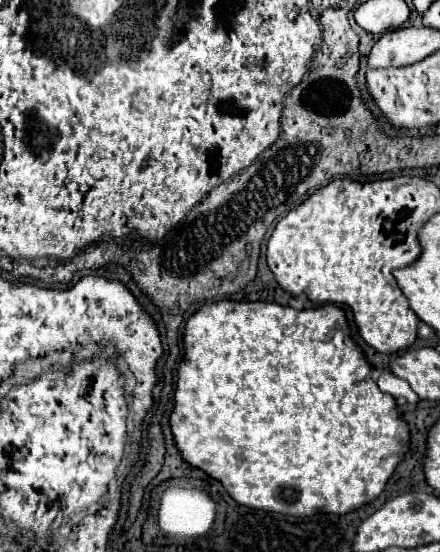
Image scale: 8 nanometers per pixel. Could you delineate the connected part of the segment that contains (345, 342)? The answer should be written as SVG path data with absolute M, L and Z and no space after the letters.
M222 300L214 304L204 304L200 310L196 310L184 326L184 358L178 366L170 430L182 460L194 468L200 468L210 478L220 480L226 492L238 504L288 516L312 516L316 512L346 514L354 508L360 508L362 504L372 502L384 490L388 478L396 470L410 442L408 426L404 420L398 418L396 400L390 400L388 394L382 394L378 386L374 386L374 380L370 378L370 364L364 360L362 350L350 338L346 314L334 304L294 310L290 306L280 306L274 302Z

